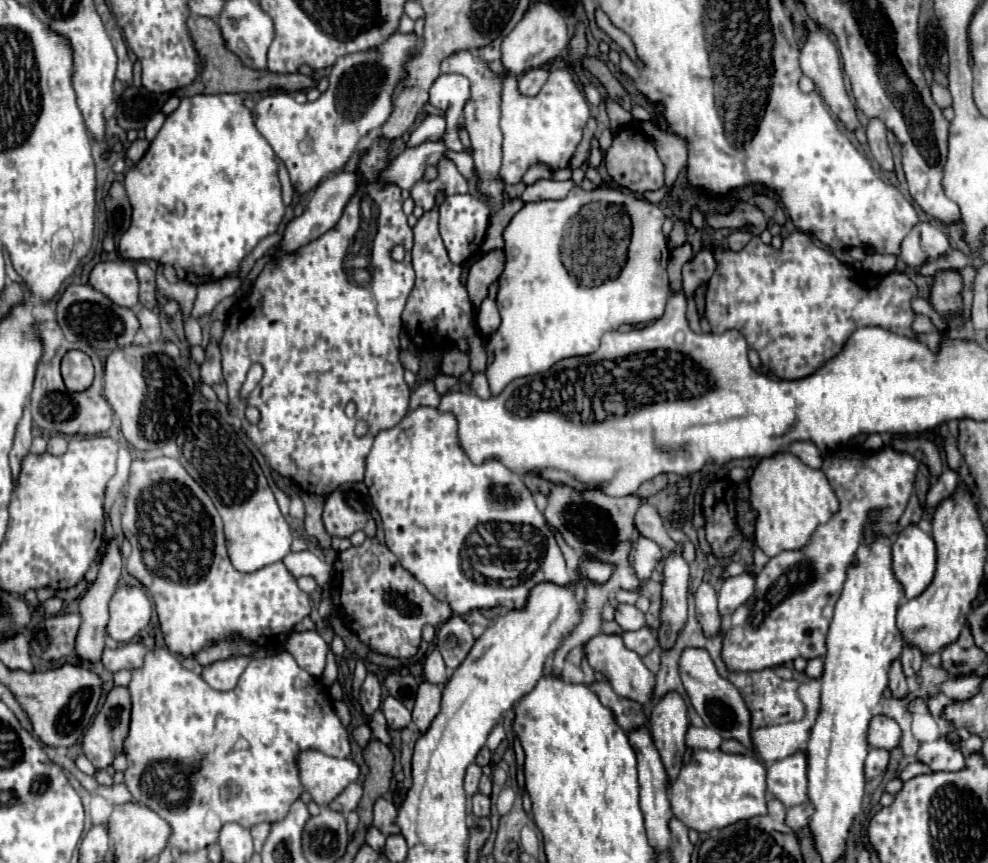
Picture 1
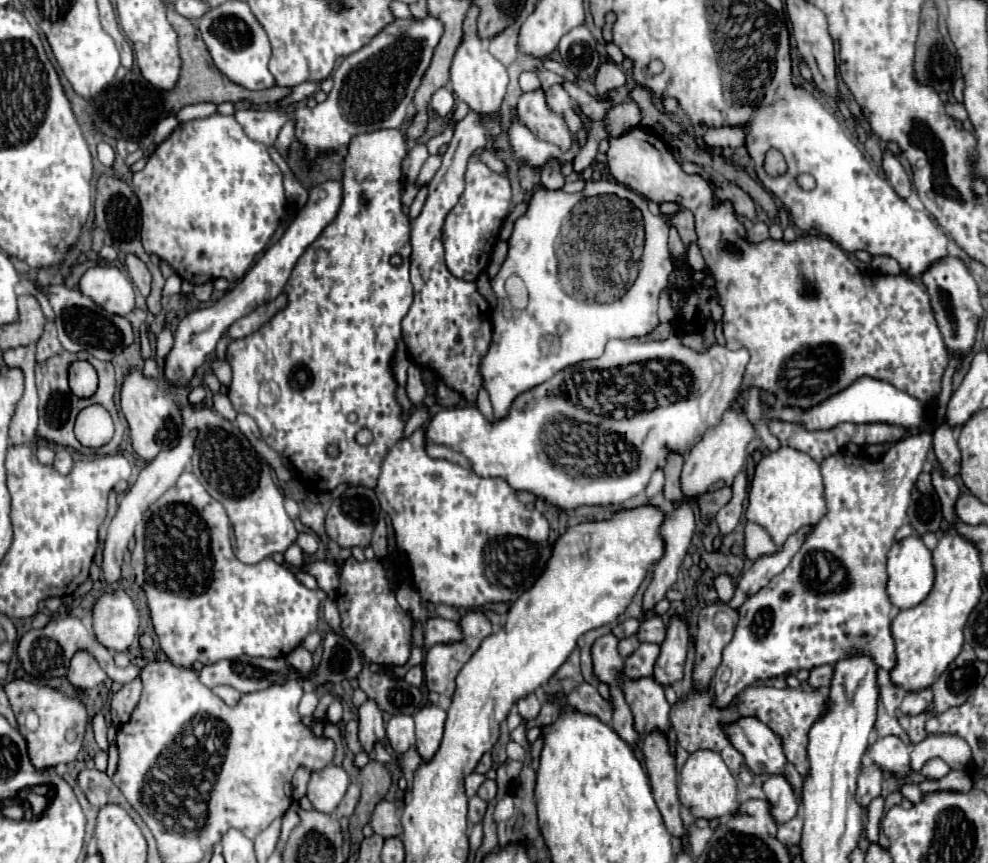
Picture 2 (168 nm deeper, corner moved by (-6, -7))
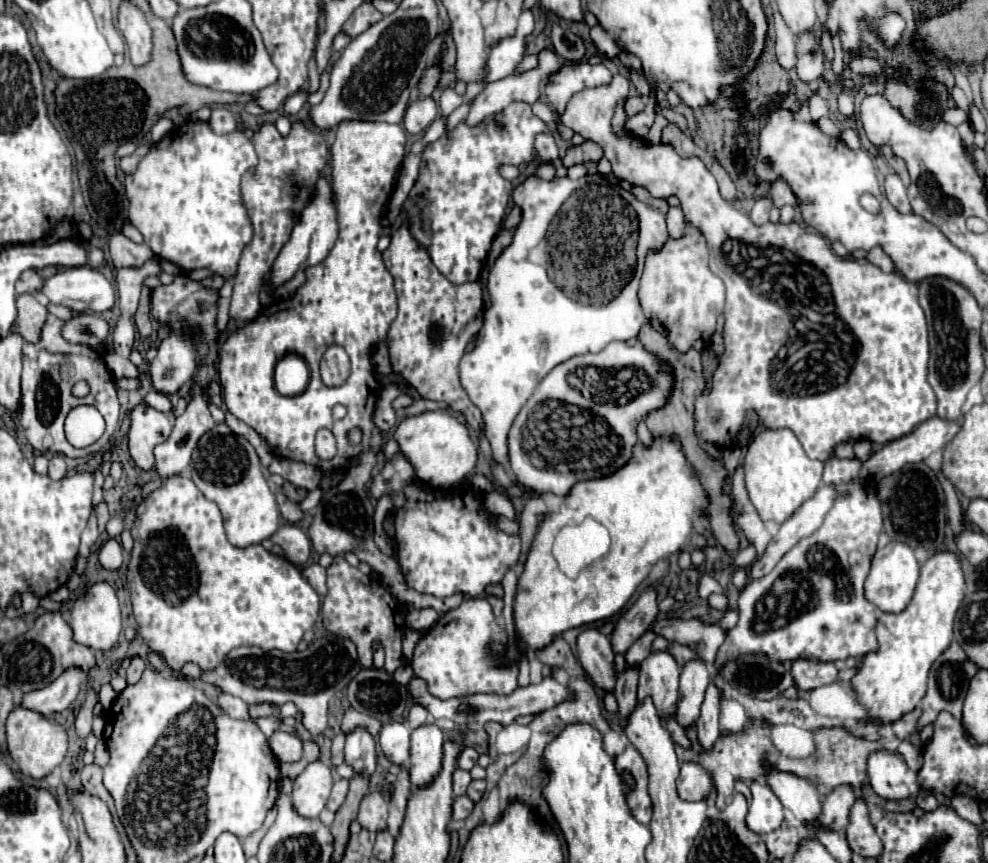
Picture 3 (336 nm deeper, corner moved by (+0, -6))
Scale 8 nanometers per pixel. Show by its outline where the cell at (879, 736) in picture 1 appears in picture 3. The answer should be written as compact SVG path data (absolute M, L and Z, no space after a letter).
M872 752L868 756L868 776L874 792L886 800L914 798L920 792L916 772L908 768L900 752Z

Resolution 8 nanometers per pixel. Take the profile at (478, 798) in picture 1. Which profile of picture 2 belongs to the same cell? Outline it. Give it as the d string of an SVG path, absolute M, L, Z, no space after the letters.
M478 795L468 799L468 821L470 823L480 823L486 813L486 801L482 801Z

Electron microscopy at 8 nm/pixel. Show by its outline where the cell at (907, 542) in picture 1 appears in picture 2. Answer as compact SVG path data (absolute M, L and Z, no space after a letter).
M910 535L890 549L886 557L886 573L888 573L888 583L886 583L886 593L890 595L890 601L898 605L898 609L910 609L916 607L920 601L926 599L926 595L932 589L934 583L934 565L932 565L932 553L926 549L922 539L918 535Z

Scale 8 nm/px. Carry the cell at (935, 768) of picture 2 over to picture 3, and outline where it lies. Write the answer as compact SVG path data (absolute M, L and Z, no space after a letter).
M904 740L900 746L898 746L898 752L904 756L904 760L908 762L908 766L918 772L922 768L922 752L910 742L910 740Z

